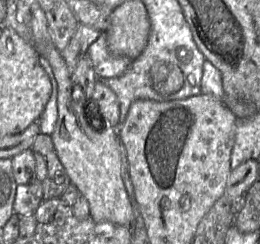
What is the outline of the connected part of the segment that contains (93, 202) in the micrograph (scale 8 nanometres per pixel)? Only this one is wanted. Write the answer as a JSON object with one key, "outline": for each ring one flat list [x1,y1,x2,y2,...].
{"outline":[[54,44,38,45,37,52,49,61,57,82,58,118,54,131,51,134,54,148,71,183,78,189,79,193,87,199,90,208,89,217,95,222,111,222,121,226,130,226,133,218,133,208,122,177,122,159,118,148,119,139,114,128,105,129,102,117,100,117,101,125,98,124,98,120,95,120,97,121,96,123,91,120,90,123,93,128,91,127,87,120,88,111,86,103,88,101,84,91,79,85,73,84,71,80,72,73,68,70,61,52]]}

